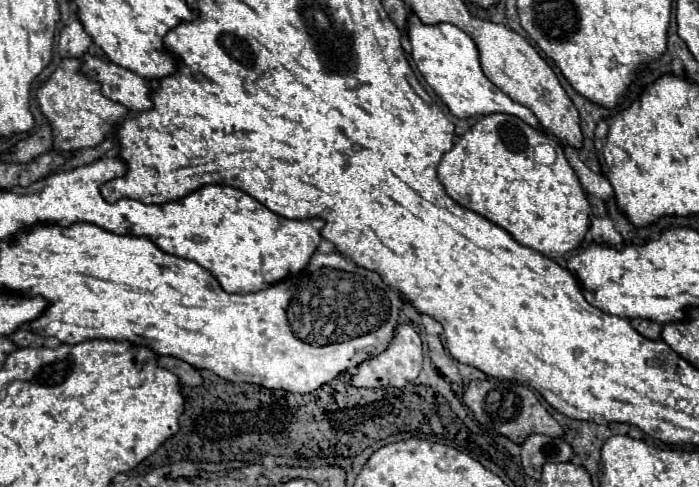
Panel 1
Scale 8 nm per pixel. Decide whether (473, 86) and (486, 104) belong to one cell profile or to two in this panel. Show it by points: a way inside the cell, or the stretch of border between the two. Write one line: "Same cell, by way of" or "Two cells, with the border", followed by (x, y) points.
Same cell, by way of (480, 95)

